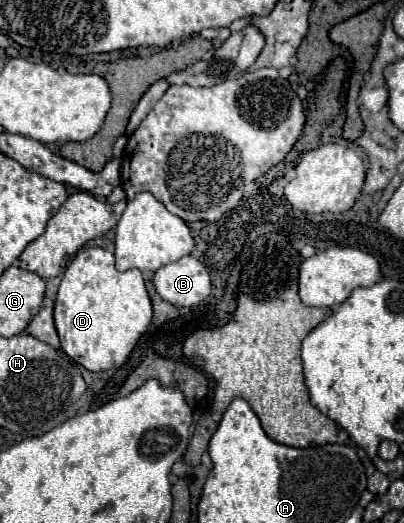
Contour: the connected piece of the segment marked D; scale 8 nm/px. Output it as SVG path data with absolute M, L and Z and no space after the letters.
M86 247L80 249L70 265L66 267L56 301L54 301L54 325L62 343L62 349L70 359L86 367L88 371L106 371L116 365L124 365L138 339L146 333L152 319L152 305L146 293L144 277L138 269L128 269L124 273L116 271L114 255L102 247Z

